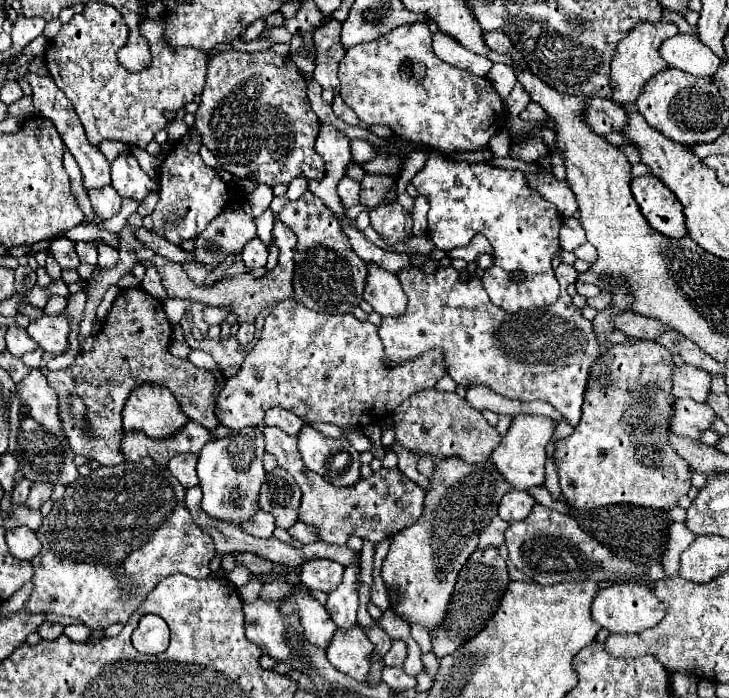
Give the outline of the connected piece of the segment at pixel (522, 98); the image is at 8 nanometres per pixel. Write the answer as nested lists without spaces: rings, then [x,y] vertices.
[[[518,83],[518,85],[512,89],[510,97],[506,99],[506,109],[508,109],[508,113],[510,113],[512,117],[518,117],[520,111],[524,111],[528,103],[530,103],[530,97],[526,97],[526,91],[524,91],[522,85]]]

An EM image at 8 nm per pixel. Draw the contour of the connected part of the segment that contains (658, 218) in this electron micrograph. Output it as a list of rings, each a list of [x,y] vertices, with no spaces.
[[[644,175],[632,179],[632,193],[642,215],[658,233],[672,239],[686,237],[688,229],[682,203],[658,177]]]

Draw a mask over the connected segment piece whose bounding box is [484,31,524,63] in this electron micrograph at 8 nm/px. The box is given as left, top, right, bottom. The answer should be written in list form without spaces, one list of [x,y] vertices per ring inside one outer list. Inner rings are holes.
[[[488,31],[488,33],[484,33],[484,39],[486,39],[486,45],[488,45],[492,51],[496,51],[496,53],[510,53],[510,55],[514,55],[520,63],[524,63],[524,61],[522,61],[522,55],[510,45],[510,39],[508,39],[508,35],[504,35],[504,31]]]

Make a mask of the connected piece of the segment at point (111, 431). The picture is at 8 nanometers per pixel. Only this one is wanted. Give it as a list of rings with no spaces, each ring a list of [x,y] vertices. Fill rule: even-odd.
[[[140,287],[122,289],[114,299],[114,305],[102,325],[102,331],[96,335],[92,351],[80,353],[70,367],[60,371],[50,371],[46,375],[48,385],[60,397],[60,417],[64,433],[76,455],[96,459],[102,465],[120,465],[126,461],[124,455],[120,453],[120,441],[124,435],[122,409],[132,389],[146,383],[164,385],[166,389],[170,389],[190,421],[200,423],[210,431],[218,427],[218,419],[214,415],[214,397],[212,397],[212,391],[216,387],[214,373],[194,367],[188,359],[174,357],[168,351],[170,341],[172,341],[172,325],[166,319],[162,301],[154,299]],[[72,395],[78,395],[86,405],[84,421],[90,427],[90,435],[80,425],[74,423],[74,417],[68,407],[68,399]]]

